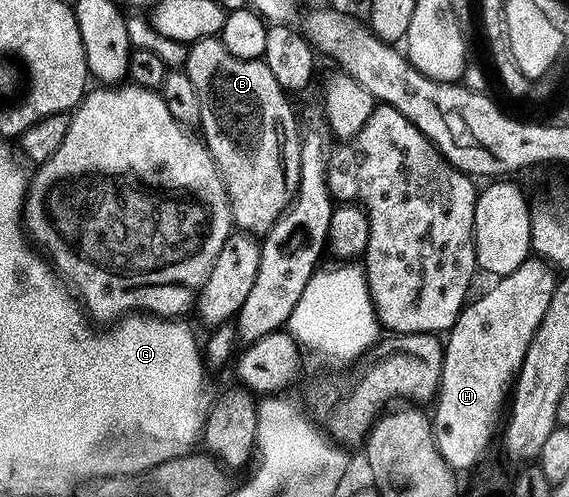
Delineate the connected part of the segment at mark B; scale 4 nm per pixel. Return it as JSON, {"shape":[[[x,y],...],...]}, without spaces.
{"shape":[[[217,37],[203,38],[188,44],[183,70],[191,85],[195,85],[195,97],[199,97],[199,131],[215,161],[221,180],[225,182],[233,222],[250,235],[264,236],[293,202],[299,185],[302,132],[297,131],[297,115],[289,104],[290,96],[280,87],[263,58],[235,57],[227,53],[227,45],[223,45]]]}

